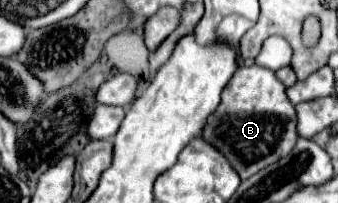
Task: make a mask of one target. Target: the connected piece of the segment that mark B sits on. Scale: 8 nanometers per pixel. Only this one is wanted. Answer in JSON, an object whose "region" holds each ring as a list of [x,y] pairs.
{"region":[[[241,65],[225,87],[221,105],[213,115],[209,115],[209,123],[205,125],[201,137],[213,143],[213,147],[217,147],[229,159],[239,177],[245,181],[253,173],[265,169],[267,165],[293,151],[299,139],[297,111],[285,93],[285,85],[279,81],[273,69]]]}

